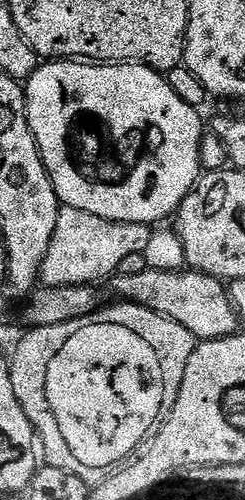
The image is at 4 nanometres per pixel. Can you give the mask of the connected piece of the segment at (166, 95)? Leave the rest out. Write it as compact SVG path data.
M47 60L39 65L31 78L27 79L25 93L29 128L35 137L41 160L49 172L49 180L63 206L89 212L92 216L101 216L101 220L110 222L136 222L142 226L159 224L162 223L159 222L162 218L167 218L170 214L172 217L178 211L185 196L189 196L189 192L201 177L199 157L205 122L199 119L200 111L196 107L185 104L185 100L181 100L181 96L177 96L177 92L169 88L166 77L160 71L138 64L92 64L87 60Z

